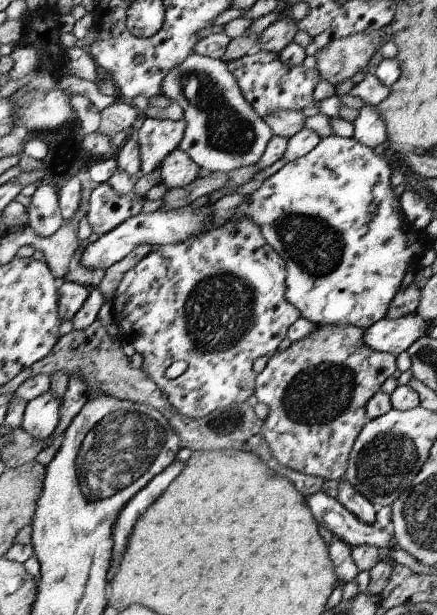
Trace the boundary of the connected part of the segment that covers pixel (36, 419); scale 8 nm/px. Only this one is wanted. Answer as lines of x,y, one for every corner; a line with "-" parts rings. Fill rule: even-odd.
50,391
32,399
26,405
21,427
36,440
46,440
58,427
63,403

